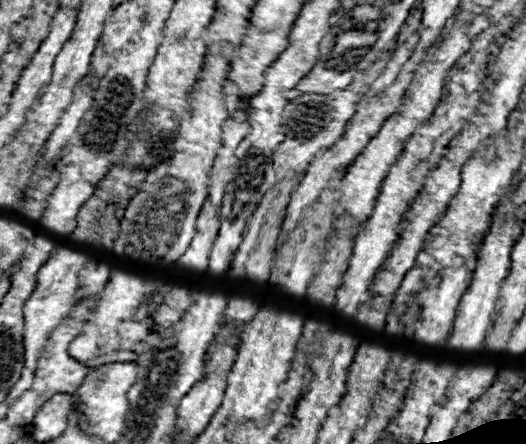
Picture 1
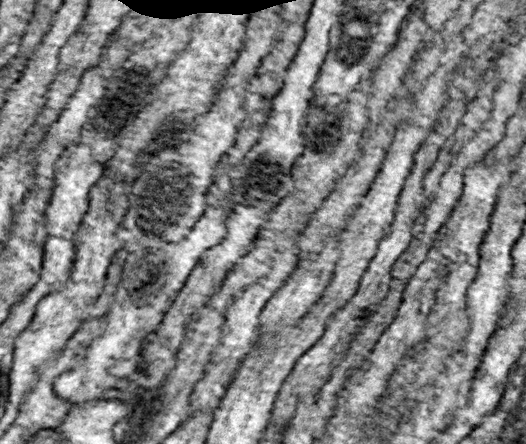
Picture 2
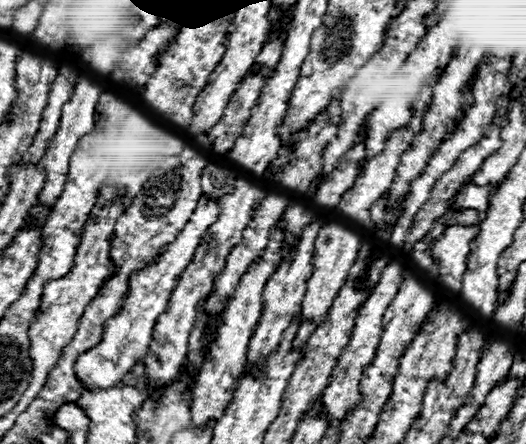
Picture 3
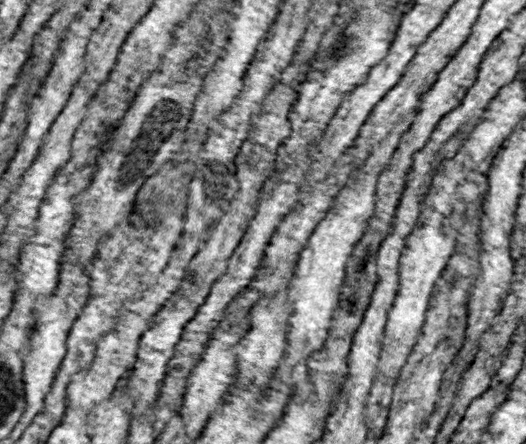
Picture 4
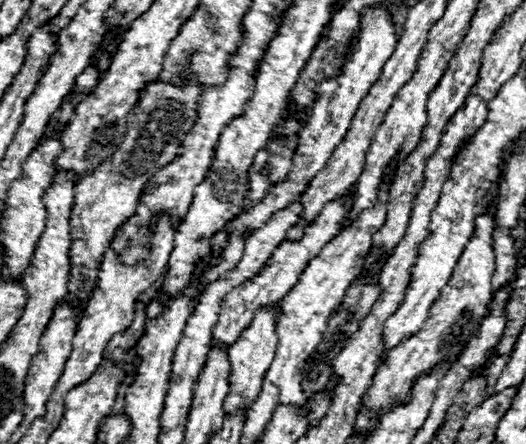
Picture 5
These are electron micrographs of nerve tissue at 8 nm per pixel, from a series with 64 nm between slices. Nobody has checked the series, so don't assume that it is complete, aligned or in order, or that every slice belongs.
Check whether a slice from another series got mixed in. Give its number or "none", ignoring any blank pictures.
none

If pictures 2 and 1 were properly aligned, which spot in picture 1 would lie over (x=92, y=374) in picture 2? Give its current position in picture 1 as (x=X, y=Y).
(x=106, y=338)

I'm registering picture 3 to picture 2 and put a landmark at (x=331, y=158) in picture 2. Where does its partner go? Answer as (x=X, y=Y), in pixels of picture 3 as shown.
(x=308, y=153)

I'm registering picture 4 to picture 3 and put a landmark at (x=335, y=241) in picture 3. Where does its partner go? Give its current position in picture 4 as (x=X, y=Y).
(x=319, y=262)

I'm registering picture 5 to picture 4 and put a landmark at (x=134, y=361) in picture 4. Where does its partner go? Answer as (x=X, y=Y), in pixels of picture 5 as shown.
(x=139, y=364)

